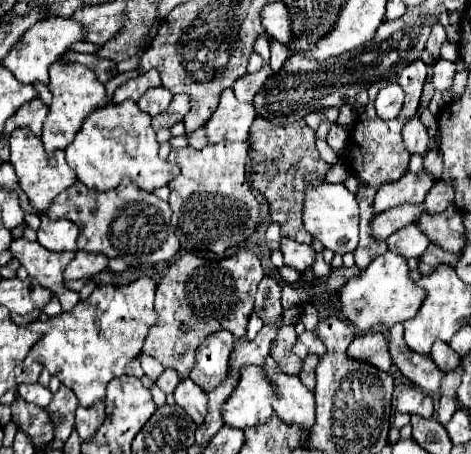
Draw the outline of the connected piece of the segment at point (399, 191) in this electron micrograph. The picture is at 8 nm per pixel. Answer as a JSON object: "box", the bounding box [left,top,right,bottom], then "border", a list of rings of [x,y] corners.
{"box":[373,169,437,213],"border":[[[421,169],[421,173],[417,173],[417,175],[405,173],[399,181],[387,183],[377,191],[375,201],[373,201],[375,213],[387,211],[401,203],[423,203],[423,199],[427,197],[427,193],[435,181],[437,179],[425,169]]]}

